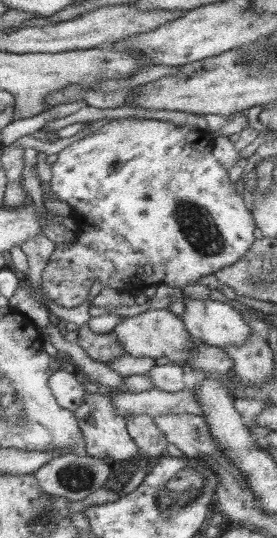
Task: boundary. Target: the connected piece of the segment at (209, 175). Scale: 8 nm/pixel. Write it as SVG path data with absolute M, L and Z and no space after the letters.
M111 119L109 123L98 128L96 132L88 134L82 140L72 142L58 153L55 163L51 164L51 192L61 201L67 202L73 209L73 214L67 220L73 227L76 234L76 241L73 243L56 243L55 250L49 257L46 268L42 272L41 292L46 294L52 302L74 308L87 300L92 284L98 281L102 286L110 286L114 290L128 292L139 292L149 285L167 284L172 287L184 287L188 284L198 283L198 279L212 275L224 266L234 264L239 258L249 252L251 244L257 239L254 237L256 225L252 213L246 208L243 195L236 191L235 185L230 182L228 172L214 158L213 134L206 129L192 129L188 126L178 126L172 122L156 119Z

